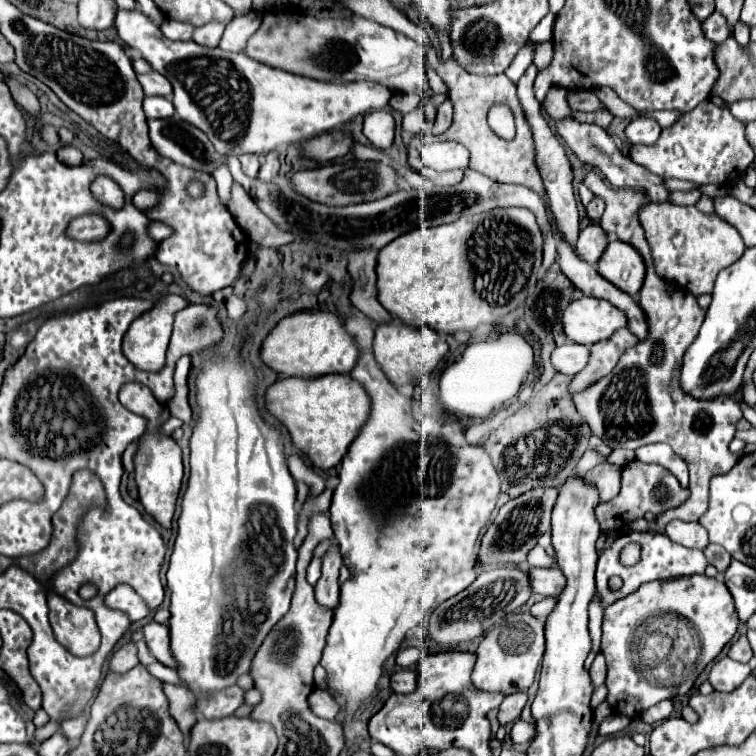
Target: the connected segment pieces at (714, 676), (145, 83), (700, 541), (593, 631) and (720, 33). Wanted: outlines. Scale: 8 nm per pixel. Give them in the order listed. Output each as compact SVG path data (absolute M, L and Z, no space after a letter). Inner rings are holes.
M722 657L720 661L714 663L714 667L710 669L708 681L716 691L732 691L736 687L742 685L744 677L748 677L752 669L744 663L738 663L730 657Z
M152 71L152 73L146 73L146 75L138 75L138 81L140 81L146 97L150 97L150 95L162 95L162 97L172 95L170 81L164 79L158 71Z
M670 521L664 531L672 541L692 547L692 549L706 549L708 547L708 531L698 521Z
M594 593L590 605L588 605L588 611L590 611L590 635L592 635L592 651L598 653L600 649L600 625L602 625L602 613L604 613L604 607L600 603L600 595Z
M714 11L704 23L702 23L702 29L704 29L704 35L716 43L722 43L730 37L732 29L728 27L728 21L724 15L720 15L718 11Z

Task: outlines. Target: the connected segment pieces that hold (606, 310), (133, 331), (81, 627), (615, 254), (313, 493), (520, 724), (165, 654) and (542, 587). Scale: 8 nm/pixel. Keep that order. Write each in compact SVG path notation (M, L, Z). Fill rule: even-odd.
M580 297L568 303L562 313L564 335L572 343L592 345L596 341L608 339L616 329L626 327L626 317L620 315L620 309L608 305L594 297Z
M162 295L156 305L142 313L138 319L132 321L128 333L124 335L124 343L122 343L122 349L124 349L124 355L138 367L138 369L144 369L144 371L156 371L156 369L162 369L162 365L165 363L166 349L168 349L168 339L170 339L170 327L174 322L174 316L180 309L184 309L188 305L188 302L184 297L180 295Z
M54 591L48 592L49 621L57 641L70 647L74 655L98 651L100 629L94 613L86 607L76 607Z
M614 239L608 243L598 261L598 273L606 277L606 281L634 297L642 289L646 265L640 253L632 249L632 245Z
M300 455L288 457L288 471L294 477L294 481L302 481L310 487L310 493L308 493L310 497L318 497L324 491L324 479L310 465L306 465Z
M521 719L514 723L510 732L513 743L525 743L531 741L535 734L535 723L528 723Z
M156 621L148 623L144 627L144 639L148 643L150 653L160 663L164 663L166 667L176 667L176 659L172 657L172 651L170 651L170 631L168 631L168 625L160 625Z
M522 567L532 577L532 591L544 597L558 597L566 585L566 577L558 567L552 569L538 569L538 567Z

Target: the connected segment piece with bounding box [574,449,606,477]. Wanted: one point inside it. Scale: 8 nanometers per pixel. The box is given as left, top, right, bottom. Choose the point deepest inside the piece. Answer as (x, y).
(591, 458)

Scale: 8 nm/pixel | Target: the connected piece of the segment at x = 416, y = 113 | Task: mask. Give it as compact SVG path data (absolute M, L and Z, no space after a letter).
M420 105L412 113L404 115L404 131L412 133L412 135L420 135L420 133L426 133L430 129L432 129L432 123L428 123L424 117L424 105Z

